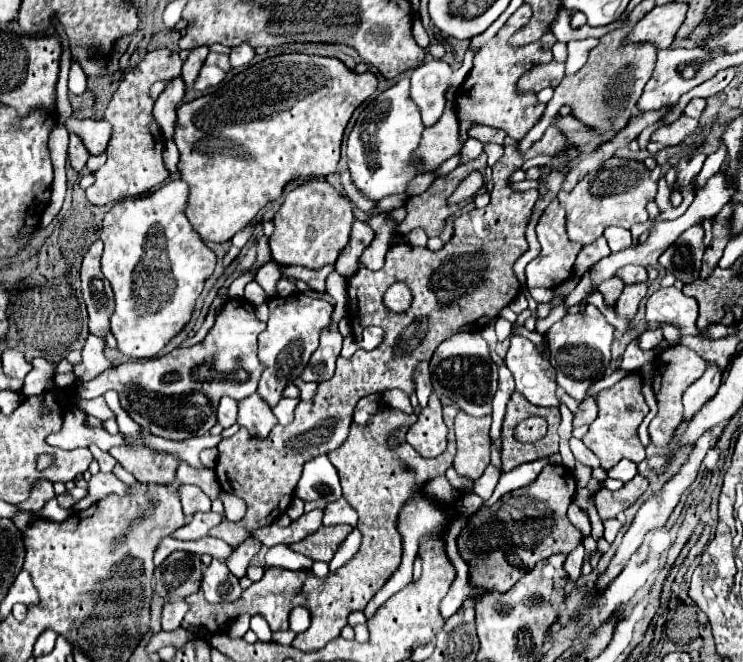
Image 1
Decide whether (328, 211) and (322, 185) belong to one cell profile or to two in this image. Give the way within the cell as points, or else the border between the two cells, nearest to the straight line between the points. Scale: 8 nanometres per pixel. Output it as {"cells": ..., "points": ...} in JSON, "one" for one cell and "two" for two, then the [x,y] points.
{"cells":"one","points":[[328,200]]}

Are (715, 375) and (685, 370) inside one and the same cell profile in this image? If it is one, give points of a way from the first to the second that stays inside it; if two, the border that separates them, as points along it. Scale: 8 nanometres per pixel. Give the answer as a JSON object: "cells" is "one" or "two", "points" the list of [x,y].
{"cells":"two","points":[[682,422],[684,392],[692,384],[694,384],[696,380],[699,380],[704,375],[704,372],[707,370],[707,367],[709,365]]}

